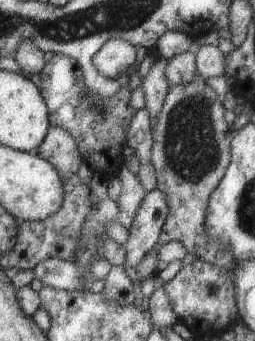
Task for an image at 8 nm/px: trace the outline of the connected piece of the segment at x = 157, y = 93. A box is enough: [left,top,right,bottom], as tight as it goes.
[141,56,169,125]

